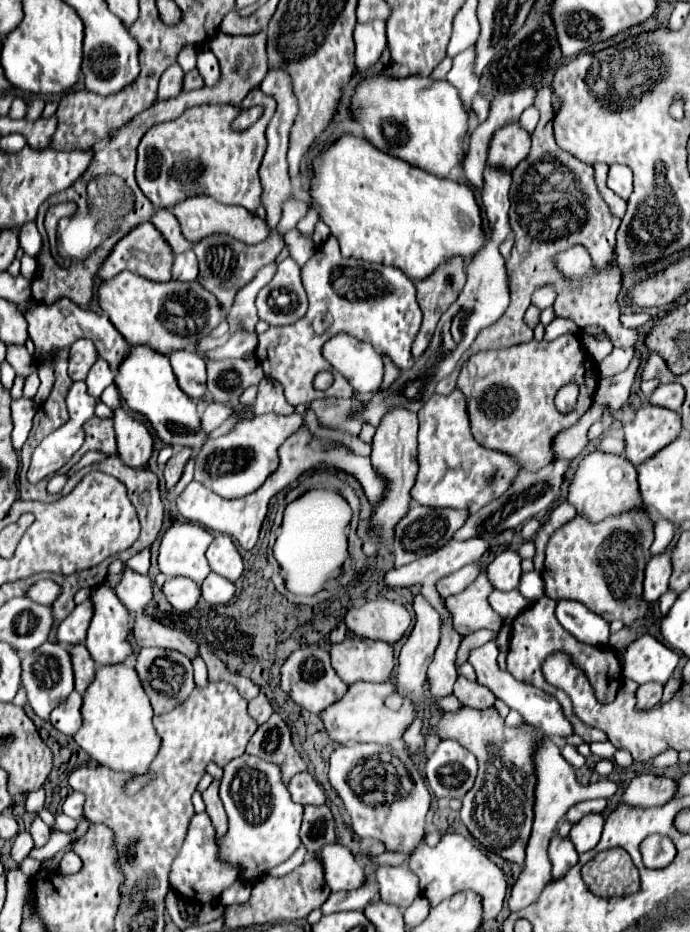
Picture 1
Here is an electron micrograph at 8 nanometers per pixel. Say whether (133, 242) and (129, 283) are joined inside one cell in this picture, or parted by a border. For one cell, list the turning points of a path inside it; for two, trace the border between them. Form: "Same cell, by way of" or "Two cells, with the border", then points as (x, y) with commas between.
Two cells, with the border (103, 281), (109, 280), (123, 271), (133, 272), (154, 282), (168, 283), (172, 279)

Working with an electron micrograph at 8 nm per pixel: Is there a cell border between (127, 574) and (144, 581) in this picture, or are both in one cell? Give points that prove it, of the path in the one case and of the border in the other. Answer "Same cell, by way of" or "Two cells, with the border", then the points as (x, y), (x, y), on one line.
Same cell, by way of (136, 578)

